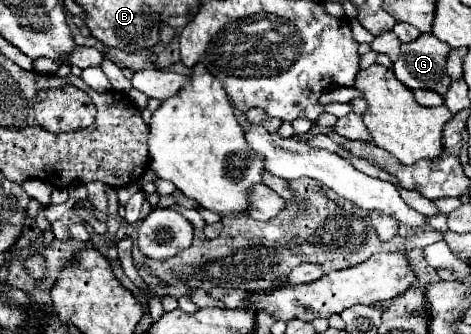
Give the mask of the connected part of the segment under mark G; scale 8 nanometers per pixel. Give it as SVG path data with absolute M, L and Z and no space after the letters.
M424 33L402 45L400 57L394 63L394 75L412 91L430 87L444 95L450 85L450 77L444 73L446 51L450 51L450 45L438 41L432 33Z

